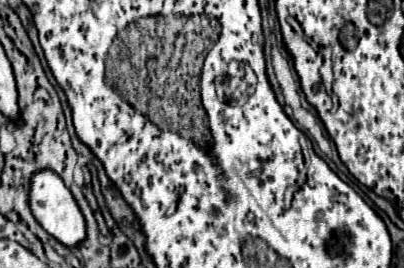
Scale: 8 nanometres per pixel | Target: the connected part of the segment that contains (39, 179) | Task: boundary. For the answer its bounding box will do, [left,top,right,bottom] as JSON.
[31,171,87,247]

